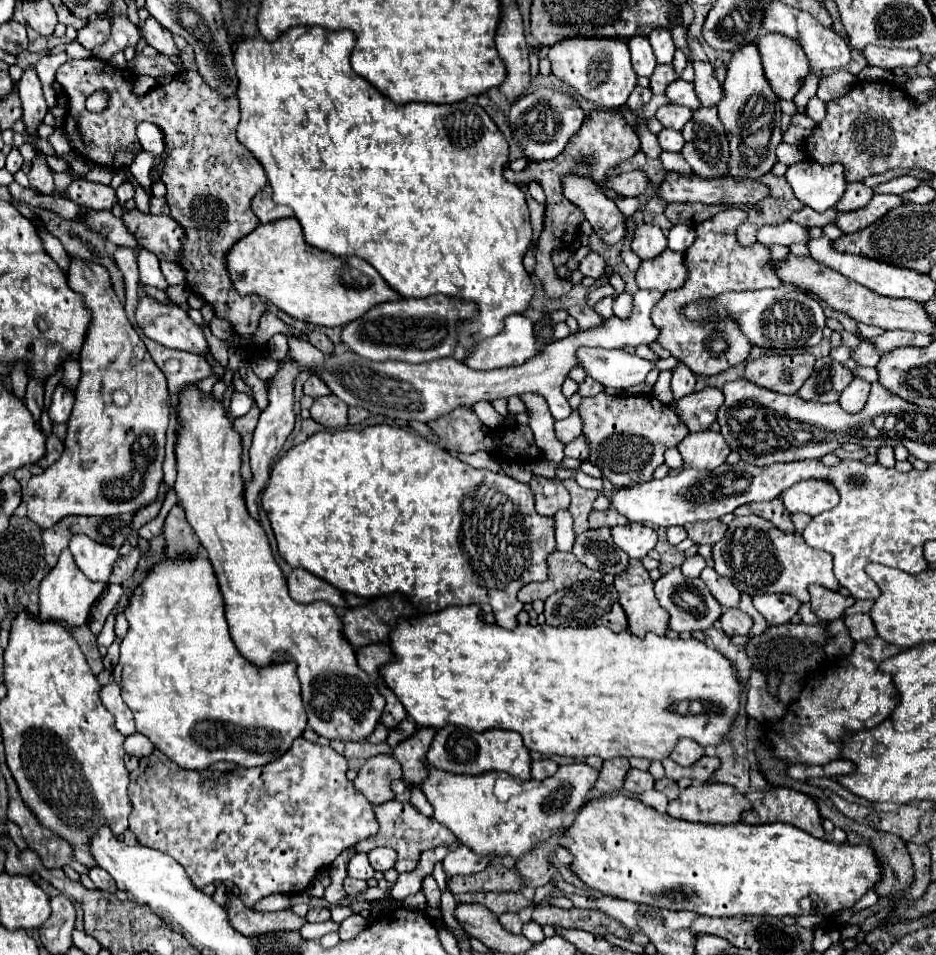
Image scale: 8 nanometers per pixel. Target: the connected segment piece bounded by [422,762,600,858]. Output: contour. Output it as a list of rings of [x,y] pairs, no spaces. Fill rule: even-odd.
[[[576,762],[576,764],[568,764],[568,766],[560,766],[558,772],[546,780],[528,780],[528,782],[520,782],[520,794],[512,796],[508,802],[500,802],[494,798],[492,790],[494,790],[494,782],[500,774],[494,772],[486,772],[486,774],[478,774],[478,776],[466,776],[466,774],[454,774],[454,772],[444,772],[440,768],[434,768],[428,764],[428,778],[422,782],[422,792],[426,794],[428,802],[434,808],[434,818],[446,826],[462,844],[470,846],[472,850],[476,850],[476,854],[494,854],[494,856],[512,856],[512,858],[520,858],[522,854],[526,854],[530,850],[530,846],[534,846],[532,838],[540,838],[546,840],[550,838],[552,830],[562,828],[564,826],[564,818],[572,812],[576,812],[584,802],[588,792],[594,788],[596,780],[598,780],[598,770],[594,770],[592,766],[588,766],[586,762]],[[510,804],[522,804],[522,814],[516,814],[516,810]]]

